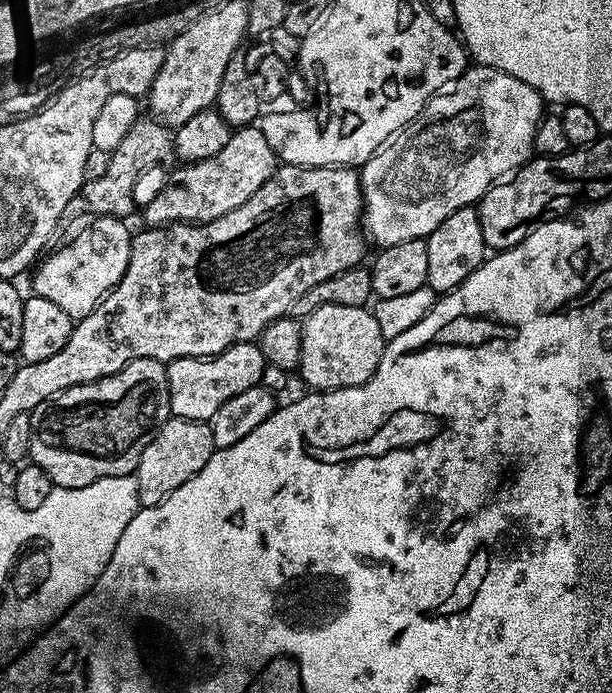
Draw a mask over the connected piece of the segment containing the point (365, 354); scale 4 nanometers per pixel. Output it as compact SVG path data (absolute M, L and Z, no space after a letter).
M318 306L302 320L302 354L298 375L312 390L349 388L366 382L382 362L384 345L381 327L372 310L358 306Z

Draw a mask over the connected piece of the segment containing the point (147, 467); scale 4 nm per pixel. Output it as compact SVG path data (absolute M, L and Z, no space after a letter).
M172 416L150 438L146 450L142 450L142 458L138 458L135 470L138 482L138 498L145 508L154 506L159 500L165 500L182 482L194 478L206 462L210 462L217 449L214 442L211 423L203 420L184 420L181 416Z

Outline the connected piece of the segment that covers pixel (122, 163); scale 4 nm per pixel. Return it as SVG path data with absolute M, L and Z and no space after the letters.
M141 118L130 126L126 138L118 142L118 146L110 153L110 166L106 166L106 174L100 175L93 180L85 180L78 197L79 203L84 203L84 208L93 217L114 216L117 218L128 218L135 206L136 183L140 175L147 168L160 164L169 155L176 151L174 132L167 124L160 123L155 118Z

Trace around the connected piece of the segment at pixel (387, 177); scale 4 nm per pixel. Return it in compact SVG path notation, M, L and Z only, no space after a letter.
M483 66L465 67L464 73L457 80L452 80L446 86L439 88L428 99L426 106L421 112L405 128L401 128L395 136L391 137L383 148L379 148L359 169L360 188L364 191L362 220L366 225L367 235L371 239L373 236L378 242L377 245L380 246L387 246L394 242L406 242L407 240L422 240L427 238L442 222L446 222L446 218L450 218L450 214L454 214L454 210L473 207L491 190L493 184L511 176L516 169L522 167L523 164L527 164L532 159L534 155L534 134L545 115L546 102L538 94L538 90L534 90L534 86L526 86L526 82L522 82L518 78L514 78L497 68L486 68Z

